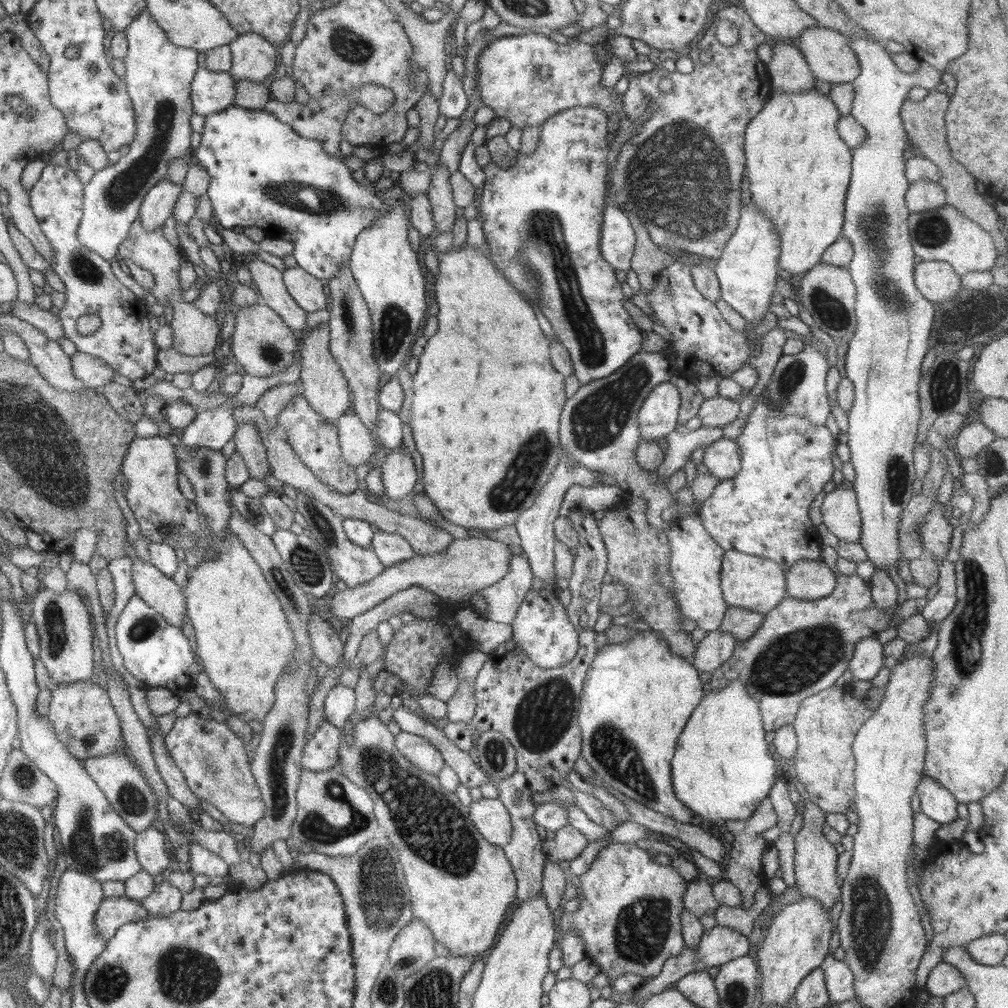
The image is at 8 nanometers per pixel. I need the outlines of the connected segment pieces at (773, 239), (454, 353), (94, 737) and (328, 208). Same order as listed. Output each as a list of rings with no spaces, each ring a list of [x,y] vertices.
[[[752,203],[746,204],[741,208],[736,233],[728,241],[714,268],[721,286],[721,298],[738,312],[746,323],[752,323],[754,326],[765,318],[771,306],[770,299],[777,294],[780,240],[774,228],[774,223],[766,220],[766,216],[758,208],[754,208]]]
[[[467,243],[464,244],[464,248],[458,248],[457,250],[449,251],[445,255],[437,255],[439,259],[439,272],[436,278],[436,282],[434,284],[434,296],[436,296],[436,302],[438,303],[438,308],[440,308],[440,312],[438,312],[438,332],[428,340],[428,344],[426,344],[426,348],[424,348],[424,354],[420,356],[420,366],[418,366],[418,372],[414,374],[414,397],[412,403],[412,421],[411,421],[411,429],[412,434],[416,446],[416,451],[420,453],[422,456],[423,464],[424,464],[424,477],[423,477],[423,494],[428,496],[430,500],[434,503],[434,506],[438,508],[440,514],[442,514],[442,518],[444,520],[448,520],[448,522],[452,522],[457,524],[458,526],[464,526],[466,529],[482,529],[482,530],[498,530],[498,528],[502,528],[508,525],[516,524],[517,520],[521,516],[521,514],[528,510],[533,504],[534,499],[539,495],[539,492],[546,486],[548,480],[552,476],[556,465],[558,464],[560,458],[560,441],[559,441],[559,430],[560,430],[560,415],[563,409],[563,404],[567,401],[565,391],[564,391],[564,379],[551,363],[550,353],[549,353],[549,342],[545,337],[544,333],[542,333],[542,329],[538,326],[538,320],[536,320],[536,316],[534,316],[534,310],[532,310],[532,306],[530,304],[526,304],[526,300],[522,298],[522,294],[519,293],[500,273],[500,271],[495,267],[495,265],[491,262],[490,259],[484,256],[484,253],[476,248],[470,248]]]
[[[92,681],[62,684],[52,691],[47,713],[58,740],[79,761],[114,753],[129,755],[115,708],[109,695]]]
[[[230,105],[228,108],[220,112],[213,112],[205,116],[205,125],[201,134],[200,146],[194,150],[198,165],[206,170],[208,173],[208,191],[207,196],[210,198],[215,218],[224,228],[233,229],[236,226],[257,226],[266,232],[267,236],[275,236],[278,239],[290,240],[294,243],[294,258],[300,268],[303,268],[316,278],[331,279],[338,274],[340,267],[345,267],[351,257],[351,253],[356,241],[356,238],[368,228],[374,221],[382,218],[384,214],[390,212],[392,205],[388,204],[388,200],[378,195],[376,189],[370,184],[363,184],[363,182],[356,182],[353,179],[352,173],[354,170],[346,167],[346,165],[339,159],[339,156],[328,154],[324,152],[323,146],[317,140],[310,140],[304,136],[300,136],[289,124],[284,124],[278,120],[274,114],[268,111],[254,110],[249,108],[242,108],[238,105]]]

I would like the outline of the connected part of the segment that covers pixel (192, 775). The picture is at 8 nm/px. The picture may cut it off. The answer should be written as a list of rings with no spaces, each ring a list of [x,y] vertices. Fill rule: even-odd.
[[[191,713],[184,718],[176,718],[172,730],[164,737],[165,747],[198,799],[216,806],[232,824],[254,827],[265,816],[265,801],[250,768],[251,753],[227,724]]]

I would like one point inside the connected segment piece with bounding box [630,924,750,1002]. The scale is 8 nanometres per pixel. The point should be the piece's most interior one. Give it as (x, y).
(719, 945)

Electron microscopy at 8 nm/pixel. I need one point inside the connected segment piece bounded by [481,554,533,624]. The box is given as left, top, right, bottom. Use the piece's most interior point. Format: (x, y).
(503, 598)

